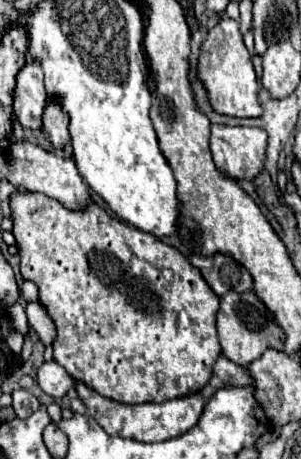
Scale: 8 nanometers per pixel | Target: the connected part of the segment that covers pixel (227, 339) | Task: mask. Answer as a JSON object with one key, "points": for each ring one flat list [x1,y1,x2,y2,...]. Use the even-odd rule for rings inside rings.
{"points":[[227,291,225,295,219,297,217,333,219,333,221,353,241,367,247,367,251,361,259,359,259,355,263,355,263,351,269,347,283,349,283,331,275,327,271,313,267,311,267,307,263,307,263,303,253,291,245,293]]}

